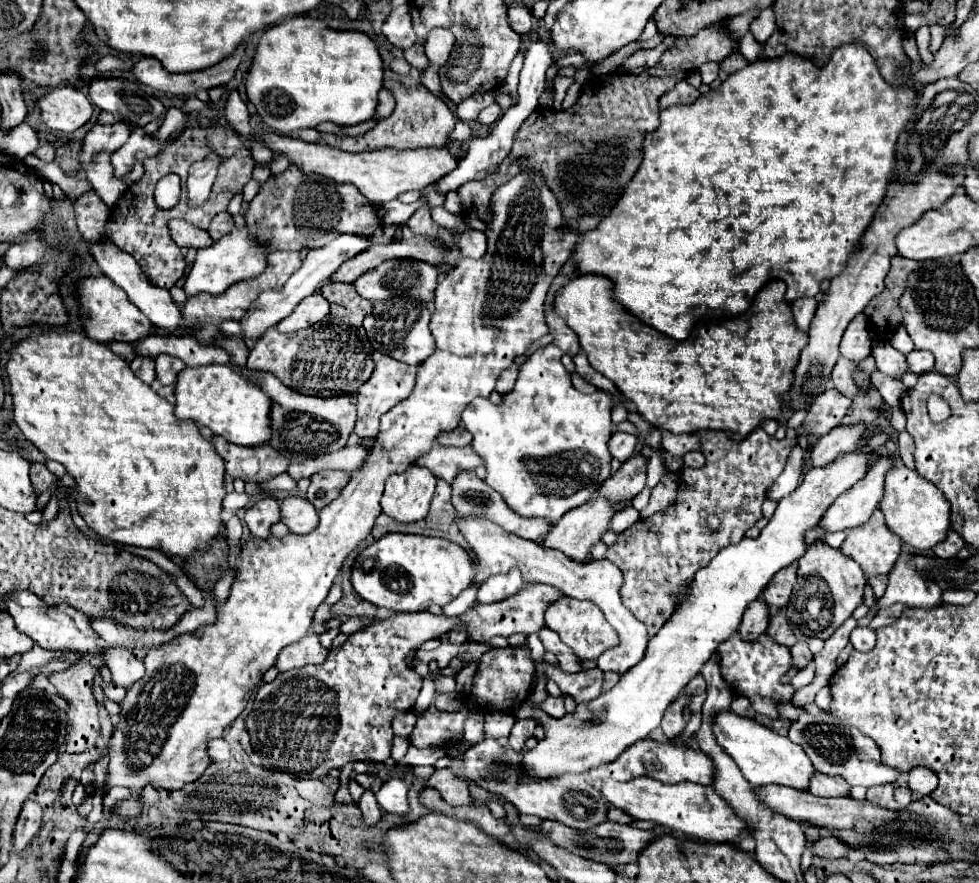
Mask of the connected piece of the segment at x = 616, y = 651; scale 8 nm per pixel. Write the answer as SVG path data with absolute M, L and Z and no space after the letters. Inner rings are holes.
M465 517L465 519L457 519L457 525L461 529L461 533L465 535L465 539L469 541L469 545L473 547L473 553L479 557L479 567L477 567L477 579L475 579L475 587L469 587L467 591L463 591L457 599L453 599L453 603L443 607L443 613L447 617L455 617L455 615L463 615L467 609L473 607L475 603L475 593L479 589L479 585L491 577L491 575L501 575L501 573L509 573L513 567L521 571L521 577L525 583L545 583L545 585L553 585L557 587L563 595L567 597L575 597L575 599L587 599L591 603L595 603L597 607L601 607L605 619L611 623L611 627L619 633L619 645L605 651L596 660L597 667L601 671L615 671L615 673L625 673L627 669L631 669L633 665L637 665L645 653L647 647L647 629L641 621L637 621L621 603L621 569L617 565L613 565L607 559L601 561L591 561L591 563L577 563L573 559L565 559L565 555L561 555L561 551L545 551L545 547L541 547L541 543L533 543L529 539L521 539L513 533L507 533L505 529L501 529L499 525L485 521L485 519L473 519L473 517Z

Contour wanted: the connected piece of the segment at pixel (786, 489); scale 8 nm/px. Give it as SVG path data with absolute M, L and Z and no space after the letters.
M797 445L795 451L791 453L791 457L789 457L789 465L785 467L785 471L777 477L777 481L769 489L769 495L767 497L771 501L781 501L785 495L791 495L797 489L799 479L801 479L801 473L803 473L801 459L803 459L803 451Z

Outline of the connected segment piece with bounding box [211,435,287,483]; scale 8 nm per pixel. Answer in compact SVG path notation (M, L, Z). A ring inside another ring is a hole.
M215 435L211 443L225 461L225 475L233 479L263 483L287 471L287 459L283 459L271 445L237 447L219 435Z

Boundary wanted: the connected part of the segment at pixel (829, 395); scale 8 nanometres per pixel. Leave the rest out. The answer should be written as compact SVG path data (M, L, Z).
M837 389L823 391L821 395L817 395L815 403L807 409L803 431L813 437L827 435L847 415L849 405L851 405L851 399L841 395Z

